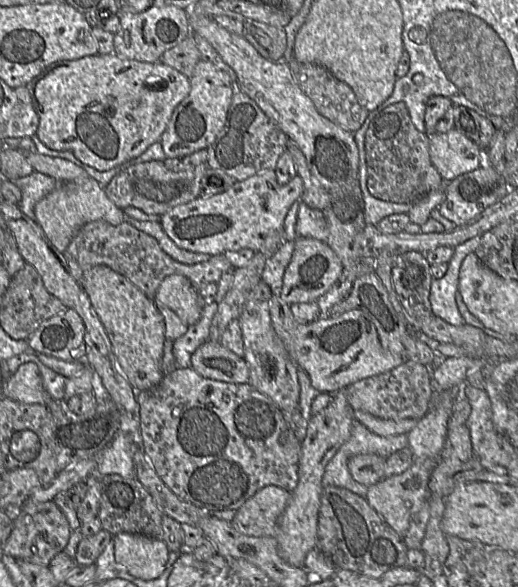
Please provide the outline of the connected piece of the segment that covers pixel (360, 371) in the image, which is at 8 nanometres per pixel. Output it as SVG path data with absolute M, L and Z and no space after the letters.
M280 294L272 296L269 310L272 326L289 356L306 371L312 386L320 393L334 394L356 381L388 372L405 363L399 355L382 347L374 324L360 310L302 324L295 320L290 305L280 298Z

